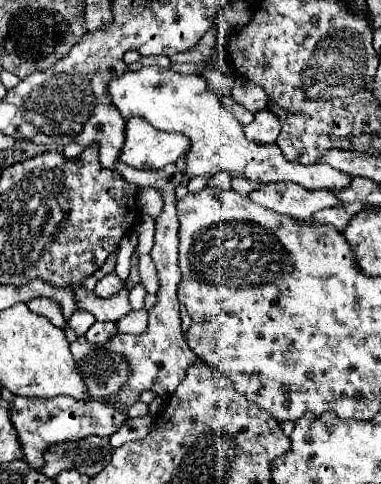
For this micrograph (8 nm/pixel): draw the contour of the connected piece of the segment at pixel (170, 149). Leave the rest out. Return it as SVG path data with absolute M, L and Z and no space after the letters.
M131 117L125 131L127 139L121 161L141 169L161 169L177 163L191 147L191 141L185 135L159 131L143 117Z

